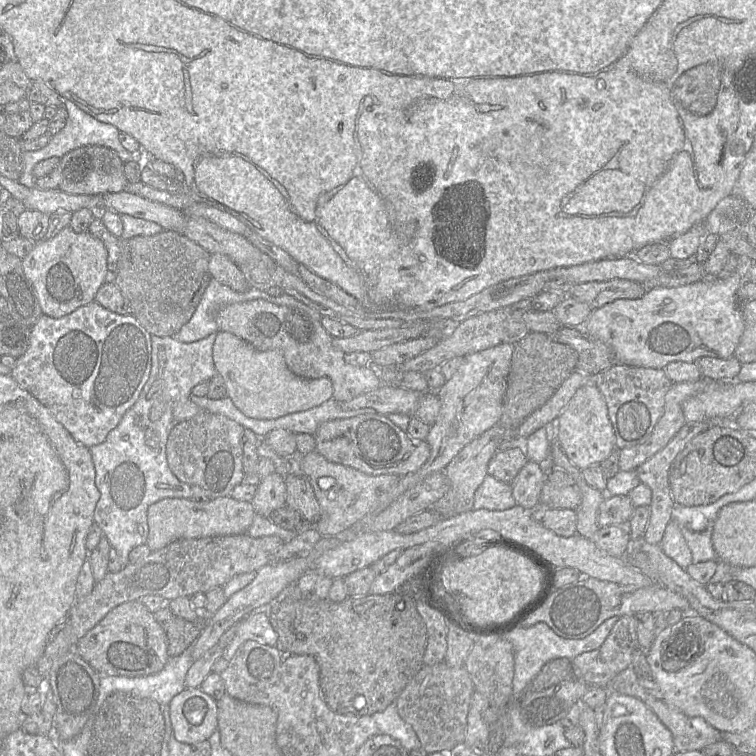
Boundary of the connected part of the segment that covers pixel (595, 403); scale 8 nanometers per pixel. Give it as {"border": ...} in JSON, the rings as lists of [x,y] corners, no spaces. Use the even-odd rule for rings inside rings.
{"border":[[[594,382],[579,388],[559,414],[556,420],[556,440],[570,462],[580,470],[600,464],[616,449],[607,404]]]}

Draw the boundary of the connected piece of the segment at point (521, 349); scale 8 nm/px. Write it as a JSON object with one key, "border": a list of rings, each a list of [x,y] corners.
{"border":[[[530,332],[514,345],[507,389],[503,398],[500,425],[514,430],[535,410],[543,406],[558,387],[576,369],[577,353],[566,344],[555,341],[550,335]]]}

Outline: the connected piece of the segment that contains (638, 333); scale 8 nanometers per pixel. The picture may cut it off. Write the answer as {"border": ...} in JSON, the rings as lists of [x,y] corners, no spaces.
{"border":[[[748,256],[738,258],[734,273],[726,277],[706,277],[703,280],[678,286],[647,289],[638,299],[618,299],[600,308],[594,309],[582,330],[598,339],[614,352],[615,363],[633,367],[661,368],[673,361],[695,362],[701,357],[728,359],[734,357],[734,351],[744,332],[742,302],[738,291],[745,283],[745,276],[755,262]]]}

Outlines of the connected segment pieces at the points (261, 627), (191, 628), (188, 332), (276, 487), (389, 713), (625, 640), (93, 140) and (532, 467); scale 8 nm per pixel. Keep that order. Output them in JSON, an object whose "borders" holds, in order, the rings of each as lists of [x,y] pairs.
{"borders":[[[[266,609],[253,612],[237,624],[236,634],[221,657],[230,661],[238,648],[248,640],[277,646],[278,635],[270,623]]],[[[167,605],[157,610],[154,617],[167,634],[169,657],[178,656],[191,648],[205,624],[205,619],[197,622],[187,621],[175,615]]],[[[211,278],[191,319],[173,337],[180,342],[190,343],[216,333],[218,327],[215,316],[220,308],[254,299],[264,299],[278,305],[295,307],[305,311],[314,319],[321,320],[322,318],[319,312],[291,295],[270,296],[267,292],[254,287],[250,287],[245,292],[238,292]]],[[[274,472],[259,480],[257,491],[252,499],[256,514],[265,517],[286,505],[286,484],[280,474]]],[[[396,700],[372,717],[378,726],[379,734],[389,735],[398,740],[408,752],[420,748],[421,744],[415,731],[398,714]]],[[[631,615],[621,616],[599,648],[570,660],[575,677],[591,686],[608,688],[609,682],[617,674],[631,666],[632,652],[636,647],[636,619]]],[[[63,98],[63,106],[68,112],[68,118],[65,127],[55,135],[52,135],[49,143],[42,149],[37,151],[24,151],[22,153],[23,171],[18,182],[29,189],[36,186],[36,178],[33,175],[34,167],[42,160],[59,157],[62,158],[68,152],[88,145],[100,145],[114,150],[124,161],[137,160],[143,161],[144,165],[149,165],[150,156],[145,150],[141,152],[129,152],[119,141],[120,131],[110,123],[98,121],[96,118],[80,109],[74,102]]],[[[528,460],[510,484],[516,505],[531,511],[536,509],[540,505],[540,493],[544,481],[544,469]]]]}

